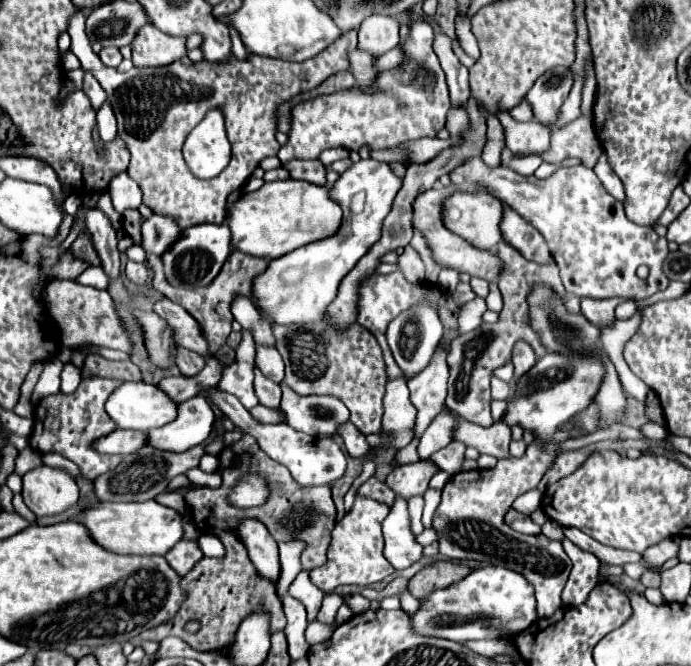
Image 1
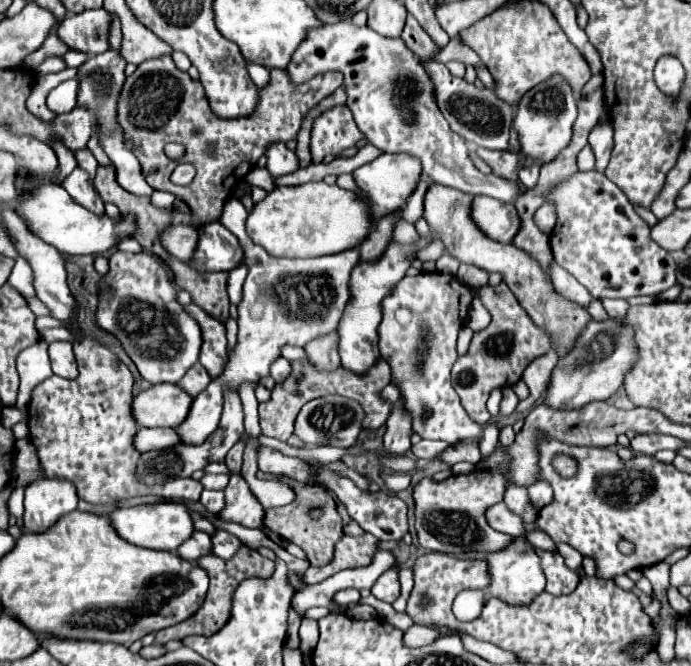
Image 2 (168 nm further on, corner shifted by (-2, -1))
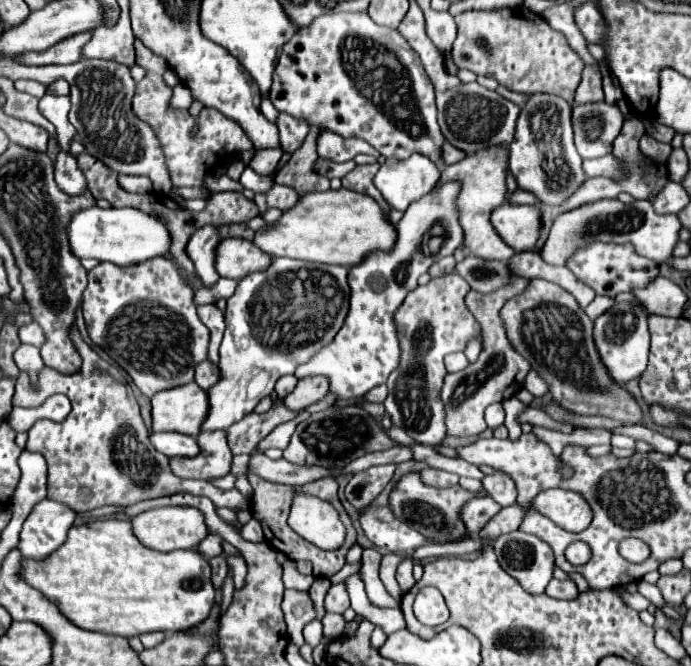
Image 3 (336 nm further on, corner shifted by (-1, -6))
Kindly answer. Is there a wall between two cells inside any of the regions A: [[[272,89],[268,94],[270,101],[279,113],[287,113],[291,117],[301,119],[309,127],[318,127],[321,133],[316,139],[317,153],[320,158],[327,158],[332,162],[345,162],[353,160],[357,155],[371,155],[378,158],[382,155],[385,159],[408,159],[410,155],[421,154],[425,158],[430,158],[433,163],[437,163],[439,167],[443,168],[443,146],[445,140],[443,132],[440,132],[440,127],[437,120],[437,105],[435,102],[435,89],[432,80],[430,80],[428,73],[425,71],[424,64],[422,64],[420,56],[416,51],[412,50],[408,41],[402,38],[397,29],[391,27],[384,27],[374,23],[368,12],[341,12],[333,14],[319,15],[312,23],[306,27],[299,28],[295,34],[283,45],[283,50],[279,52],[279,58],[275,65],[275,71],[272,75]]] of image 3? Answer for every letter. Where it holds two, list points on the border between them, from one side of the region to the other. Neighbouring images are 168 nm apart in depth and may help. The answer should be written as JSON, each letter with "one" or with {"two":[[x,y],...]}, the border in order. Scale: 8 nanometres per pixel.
{"A":{"two":[[321,130],[331,130],[346,137],[356,136],[362,138],[371,144],[379,154]]}}

